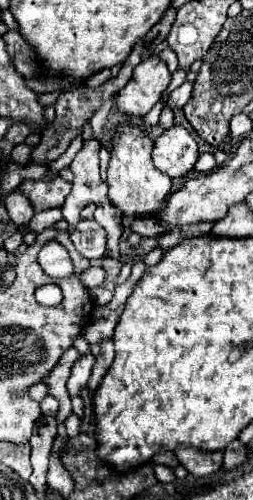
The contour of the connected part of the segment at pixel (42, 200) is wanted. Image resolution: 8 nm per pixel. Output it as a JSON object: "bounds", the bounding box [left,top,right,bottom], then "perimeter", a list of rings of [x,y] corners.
{"bounds":[19,176,71,212],"perimeter":[[[47,176],[43,180],[25,180],[19,184],[19,190],[29,198],[35,212],[47,208],[61,208],[67,194],[71,192],[71,182],[61,176]]]}

